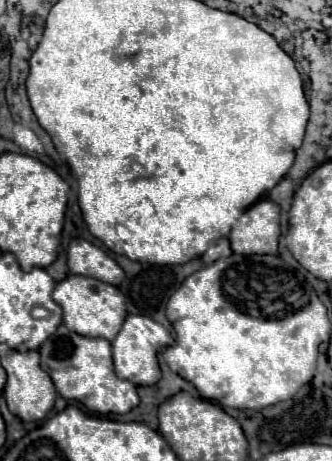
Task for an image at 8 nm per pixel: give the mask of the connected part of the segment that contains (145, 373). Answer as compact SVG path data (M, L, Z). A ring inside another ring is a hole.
M128 315L120 333L112 341L112 355L114 355L114 369L120 379L132 381L134 385L154 385L160 381L160 367L158 367L158 351L162 347L172 345L172 335L154 319L146 315Z

